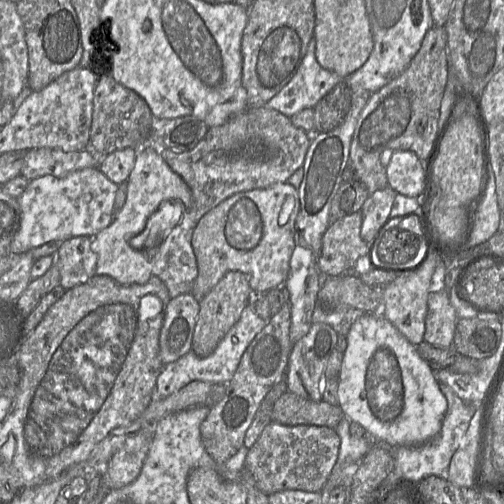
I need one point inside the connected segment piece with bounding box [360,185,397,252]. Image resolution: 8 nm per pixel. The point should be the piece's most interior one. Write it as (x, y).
(376, 210)

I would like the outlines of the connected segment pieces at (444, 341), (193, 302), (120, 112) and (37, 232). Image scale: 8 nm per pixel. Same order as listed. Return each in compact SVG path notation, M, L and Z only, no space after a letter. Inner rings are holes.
M447 290L430 291L423 342L441 348L452 348L457 320Z
M190 293L181 294L171 298L165 306L159 334L159 357L164 365L191 350L199 300Z
M100 75L94 89L89 138L89 148L93 153L103 157L125 148L139 150L146 145L155 121L156 119L143 98L116 82L110 75Z
M90 167L90 168L84 168L81 170L77 170L74 172L71 172L67 174L64 177L56 177L52 175L45 175L33 180L30 180L27 188L22 193L21 196L17 198L18 204L20 206L21 210L21 223L18 231L16 232L15 236L13 237L11 244L10 244L10 254L20 254L20 253L26 253L32 248L36 248L39 246L42 246L46 243L52 242L52 241L65 241L67 239L70 239L72 237L76 236L88 236L88 237L94 237L97 233L99 233L101 230L105 229L110 225L112 222L112 210L113 205L116 197L116 192L119 188L119 185L109 180L104 173L102 173L98 167Z

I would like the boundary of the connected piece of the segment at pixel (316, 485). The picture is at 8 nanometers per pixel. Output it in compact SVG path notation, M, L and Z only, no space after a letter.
M271 422L262 431L258 440L248 449L244 471L253 477L259 490L269 495L282 490L321 492L339 455L341 440L335 429L316 425L284 425Z

